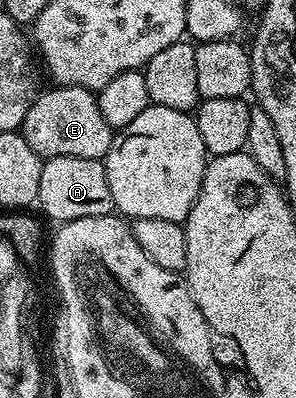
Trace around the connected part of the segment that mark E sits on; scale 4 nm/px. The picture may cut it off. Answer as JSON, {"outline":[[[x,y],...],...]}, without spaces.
{"outline":[[[56,85],[55,90],[44,89],[35,103],[25,112],[21,133],[29,148],[46,160],[57,156],[106,159],[113,131],[101,116],[98,97],[92,91],[76,86]]]}

